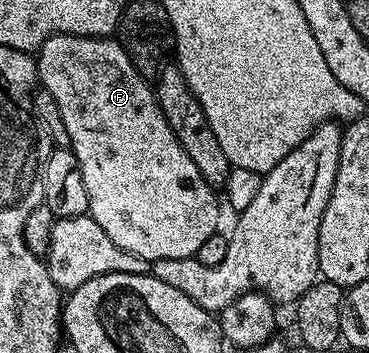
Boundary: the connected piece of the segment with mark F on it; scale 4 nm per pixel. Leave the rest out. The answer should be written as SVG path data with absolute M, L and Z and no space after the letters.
M54 34L48 40L44 40L42 46L38 47L36 61L41 89L47 90L52 96L52 100L56 100L56 108L60 108L60 120L64 120L64 128L68 132L70 141L68 148L80 164L80 176L84 176L84 188L88 192L88 204L90 205L88 217L96 220L96 224L100 224L100 228L104 228L104 233L112 239L112 244L116 244L116 248L124 248L124 252L132 252L132 256L140 256L151 264L156 260L195 257L200 244L204 244L204 240L208 240L208 236L219 233L218 202L220 206L220 198L219 195L218 198L214 195L217 194L215 187L209 186L204 180L204 176L200 176L196 164L192 164L192 160L188 157L188 152L184 152L176 132L172 132L172 128L160 108L157 93L152 89L151 83L143 78L142 73L132 64L125 45L113 37L85 38L75 34Z

